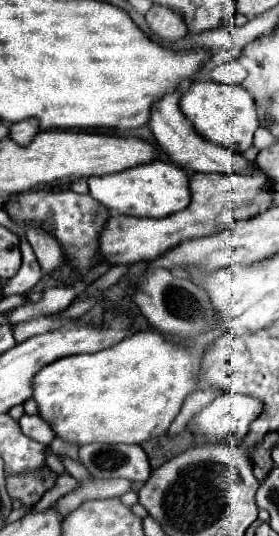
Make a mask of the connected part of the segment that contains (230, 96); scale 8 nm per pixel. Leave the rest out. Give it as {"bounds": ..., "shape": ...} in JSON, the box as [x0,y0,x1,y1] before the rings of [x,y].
{"bounds":[181,82,255,152],"shape":[[[193,82],[191,88],[181,96],[181,112],[191,122],[191,126],[205,140],[233,148],[237,152],[245,152],[253,144],[255,134],[255,108],[253,98],[241,86],[229,84],[213,84],[213,82]]]}

